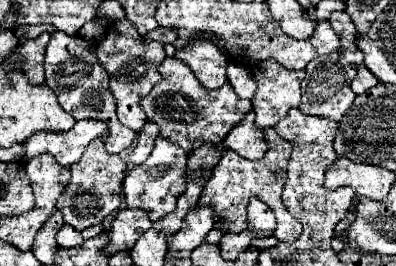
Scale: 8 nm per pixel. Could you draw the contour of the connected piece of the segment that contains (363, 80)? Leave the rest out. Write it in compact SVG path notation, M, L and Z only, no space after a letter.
M362 65L362 67L358 69L356 79L352 81L352 91L354 91L356 95L360 95L360 93L364 93L364 91L376 87L376 85L378 85L378 79L368 71L366 65Z

